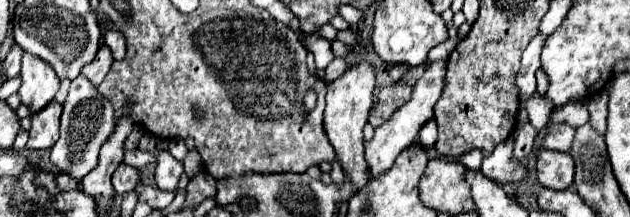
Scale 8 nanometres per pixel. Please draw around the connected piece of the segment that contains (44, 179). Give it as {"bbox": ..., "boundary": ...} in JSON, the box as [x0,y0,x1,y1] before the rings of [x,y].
{"bbox":[36,171,58,195],"boundary":[[[38,171],[38,181],[36,181],[36,183],[38,183],[38,185],[42,185],[42,187],[46,187],[46,189],[50,191],[50,195],[56,195],[56,193],[58,193],[58,187],[56,187],[56,183],[54,183],[52,173]]]}

